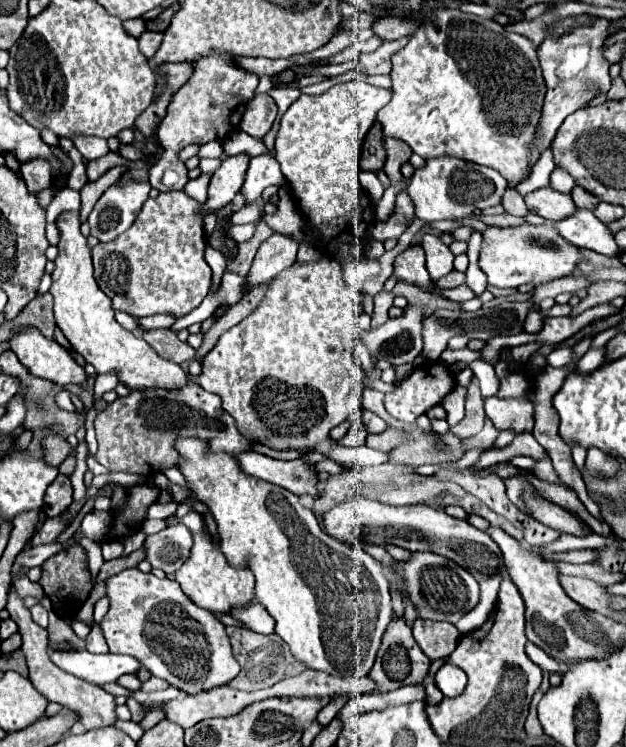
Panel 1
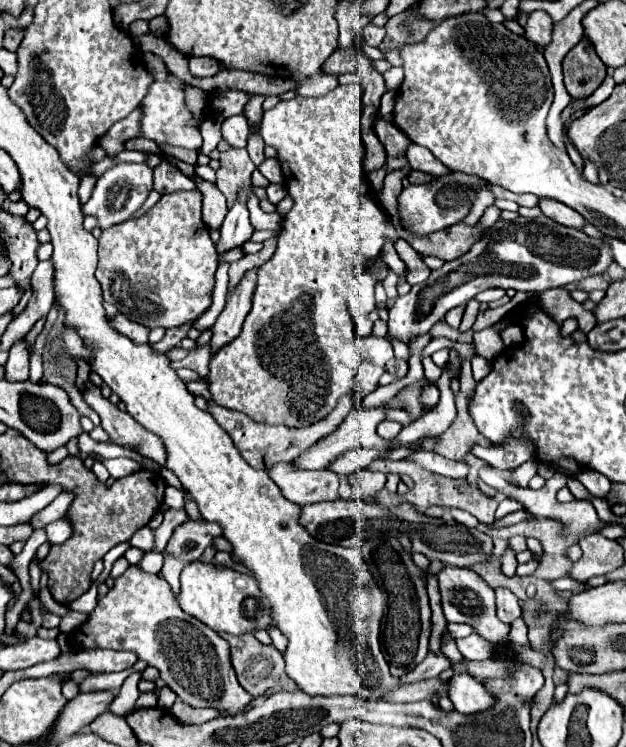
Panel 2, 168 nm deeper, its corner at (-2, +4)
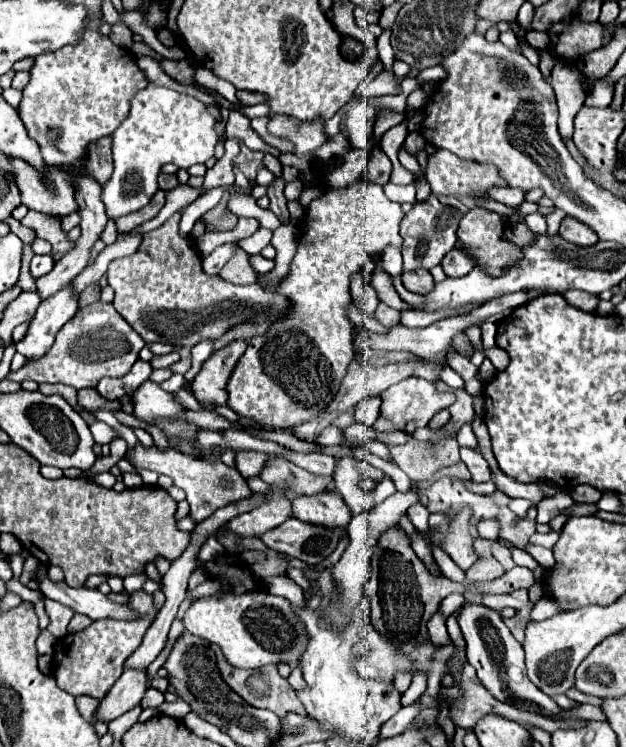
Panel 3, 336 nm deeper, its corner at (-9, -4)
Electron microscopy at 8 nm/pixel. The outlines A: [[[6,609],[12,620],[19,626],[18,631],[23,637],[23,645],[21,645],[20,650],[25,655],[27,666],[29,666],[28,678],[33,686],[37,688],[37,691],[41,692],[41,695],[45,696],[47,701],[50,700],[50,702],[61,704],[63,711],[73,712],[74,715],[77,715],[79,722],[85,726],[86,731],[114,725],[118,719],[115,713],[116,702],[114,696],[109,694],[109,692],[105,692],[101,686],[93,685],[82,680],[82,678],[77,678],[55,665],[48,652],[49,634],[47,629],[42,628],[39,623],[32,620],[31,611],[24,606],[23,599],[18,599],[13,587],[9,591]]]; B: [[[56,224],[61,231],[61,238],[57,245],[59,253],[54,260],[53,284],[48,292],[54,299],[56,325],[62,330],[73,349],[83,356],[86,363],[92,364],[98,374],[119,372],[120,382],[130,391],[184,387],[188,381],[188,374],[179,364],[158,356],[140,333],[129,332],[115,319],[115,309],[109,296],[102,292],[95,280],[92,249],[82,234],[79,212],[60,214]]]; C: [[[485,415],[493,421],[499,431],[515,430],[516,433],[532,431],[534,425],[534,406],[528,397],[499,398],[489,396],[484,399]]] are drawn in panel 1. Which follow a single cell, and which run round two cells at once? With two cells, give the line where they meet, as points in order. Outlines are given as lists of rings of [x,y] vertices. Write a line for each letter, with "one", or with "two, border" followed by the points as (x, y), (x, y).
A: one
B: one
C: one

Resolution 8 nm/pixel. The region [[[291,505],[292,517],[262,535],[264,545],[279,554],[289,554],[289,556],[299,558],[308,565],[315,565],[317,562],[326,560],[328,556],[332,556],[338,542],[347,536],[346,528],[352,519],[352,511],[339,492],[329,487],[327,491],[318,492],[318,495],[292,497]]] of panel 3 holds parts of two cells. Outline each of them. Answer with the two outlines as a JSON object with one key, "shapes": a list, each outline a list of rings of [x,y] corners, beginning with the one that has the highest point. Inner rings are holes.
{"shapes":[[[[329,487],[318,495],[301,495],[291,499],[292,513],[303,523],[327,528],[347,528],[352,511],[339,492]]],[[[292,515],[283,524],[262,535],[261,539],[269,550],[289,554],[308,565],[315,565],[332,556],[344,536],[347,536],[346,528],[303,523],[303,520]]]]}

